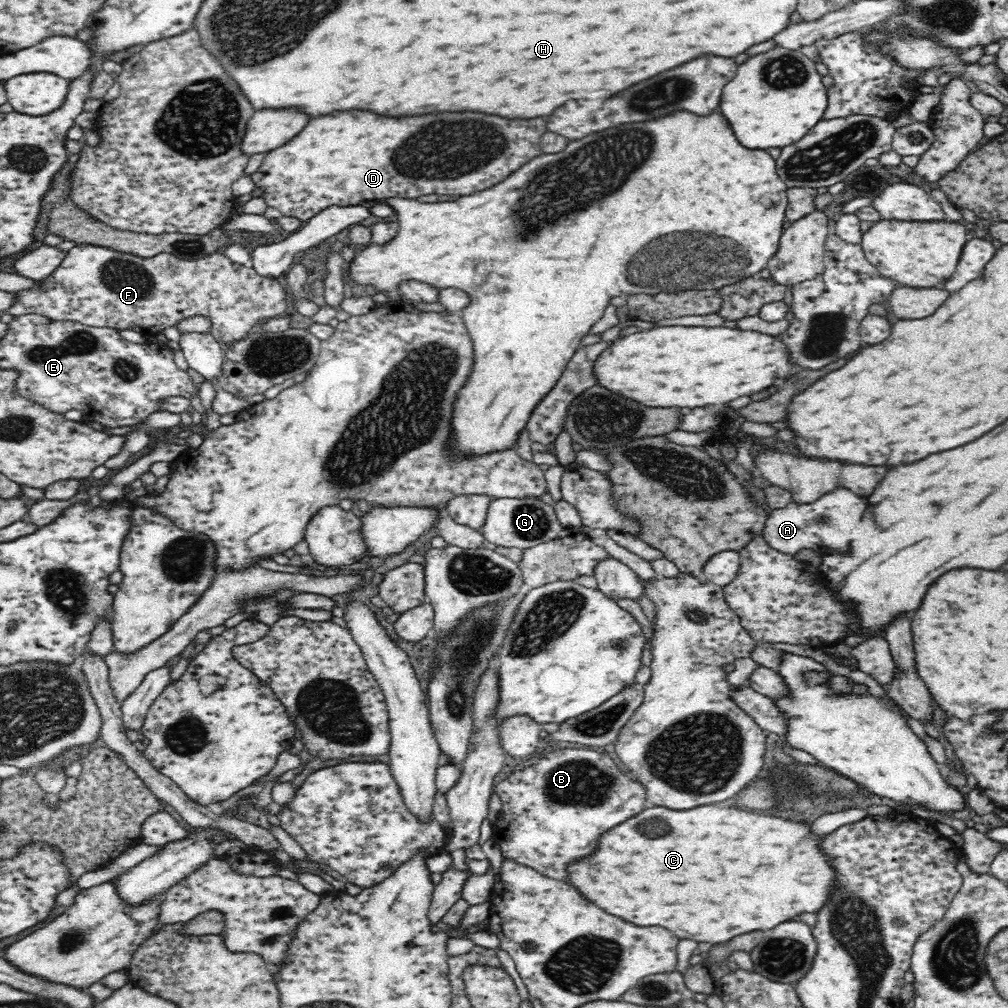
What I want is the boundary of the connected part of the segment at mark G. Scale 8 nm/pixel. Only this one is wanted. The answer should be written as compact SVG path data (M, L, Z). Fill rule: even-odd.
M540 496L492 498L480 531L485 536L487 545L521 549L548 542L565 532L558 520L554 504L546 504L540 499Z

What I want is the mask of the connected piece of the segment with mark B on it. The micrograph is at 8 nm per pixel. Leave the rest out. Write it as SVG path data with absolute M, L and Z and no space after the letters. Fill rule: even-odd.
M563 748L555 751L548 750L545 756L531 767L518 769L515 772L509 771L508 776L493 788L503 805L502 814L492 834L492 841L500 848L503 858L566 883L568 866L572 860L576 862L592 854L604 832L636 816L647 806L643 784L622 773L613 759L606 753L599 754L594 750Z

